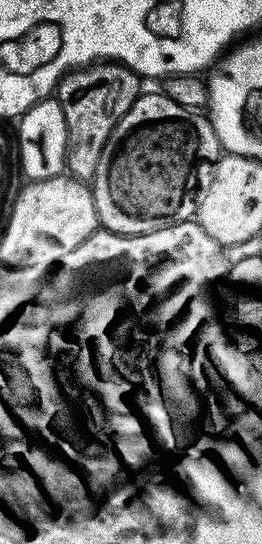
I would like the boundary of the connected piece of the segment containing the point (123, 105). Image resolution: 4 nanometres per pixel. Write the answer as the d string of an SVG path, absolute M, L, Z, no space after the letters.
M97 60L91 66L68 71L54 91L66 120L66 170L78 182L87 183L98 168L98 156L106 148L110 132L142 93L141 75L119 62Z

